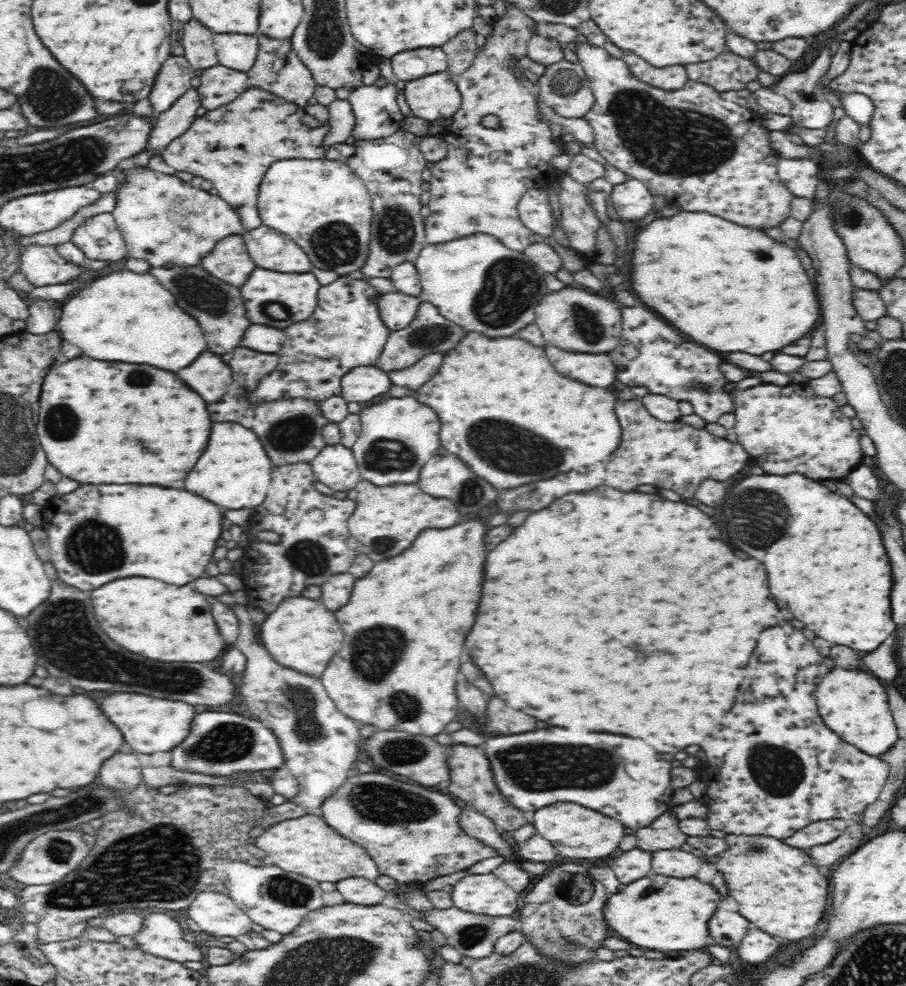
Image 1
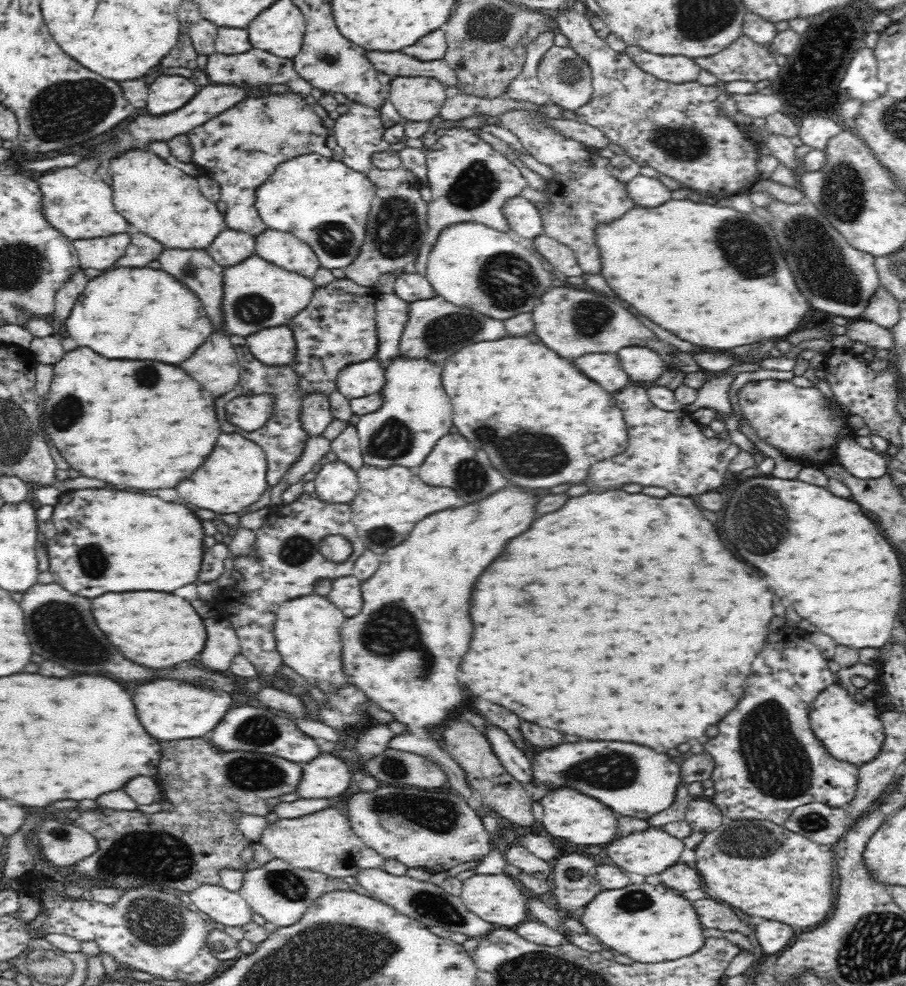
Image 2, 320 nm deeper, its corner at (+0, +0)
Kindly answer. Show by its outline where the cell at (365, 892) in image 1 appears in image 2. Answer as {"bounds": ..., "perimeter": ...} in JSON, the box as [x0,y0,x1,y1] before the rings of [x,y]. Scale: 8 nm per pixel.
{"bounds":[355,868,500,939],"perimeter":[[[376,868],[362,870],[355,876],[358,886],[364,888],[366,896],[391,906],[394,910],[421,922],[426,927],[438,926],[448,932],[464,934],[468,936],[468,939],[482,938],[500,928],[499,925],[482,920],[482,917],[470,912],[461,897],[448,894],[442,886],[434,885],[429,881],[421,882],[407,875],[392,876]]]}

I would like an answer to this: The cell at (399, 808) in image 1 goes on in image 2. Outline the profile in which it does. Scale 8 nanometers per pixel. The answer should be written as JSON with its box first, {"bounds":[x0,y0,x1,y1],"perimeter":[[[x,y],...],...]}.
{"bounds":[342,784,491,873],"perimeter":[[[379,784],[374,790],[361,790],[342,798],[342,813],[346,815],[351,831],[368,847],[385,859],[397,860],[406,868],[424,868],[430,873],[446,872],[456,864],[482,860],[490,854],[491,832],[483,823],[480,811],[473,810],[460,794],[448,790],[395,787]]]}

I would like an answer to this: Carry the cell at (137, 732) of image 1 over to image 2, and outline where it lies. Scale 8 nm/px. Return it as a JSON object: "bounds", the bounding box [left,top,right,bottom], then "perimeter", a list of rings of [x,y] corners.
{"bounds":[132,682,235,742],"perimeter":[[[152,682],[142,684],[132,694],[134,712],[138,716],[140,726],[146,730],[146,734],[158,742],[176,742],[186,738],[202,738],[206,736],[225,712],[232,707],[235,698],[230,698],[224,692],[208,692],[202,688],[192,688],[188,684],[176,684],[176,682]]]}

